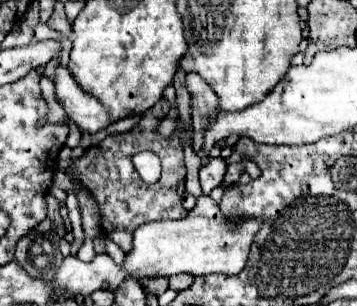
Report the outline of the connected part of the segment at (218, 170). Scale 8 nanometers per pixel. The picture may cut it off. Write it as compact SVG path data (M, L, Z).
M216 157L216 159L210 159L210 163L199 170L199 182L204 195L210 195L210 191L214 187L222 185L224 175L226 175L226 167L228 167L226 161L222 157Z

